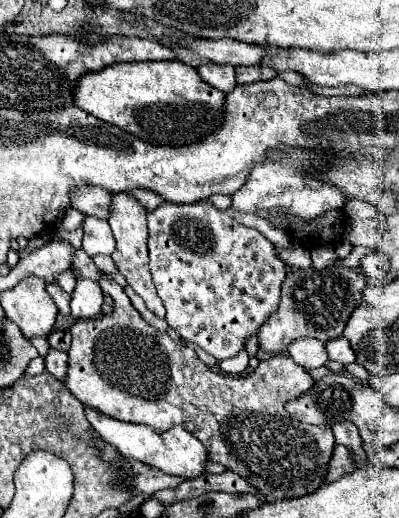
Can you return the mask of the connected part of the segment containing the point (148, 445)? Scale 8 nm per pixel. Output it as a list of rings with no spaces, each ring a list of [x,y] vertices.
[[[84,408],[86,420],[92,424],[92,428],[100,434],[102,440],[106,440],[108,444],[112,444],[122,456],[126,458],[134,458],[140,460],[148,466],[160,468],[166,474],[172,476],[186,476],[186,478],[198,478],[200,474],[204,474],[204,462],[208,460],[204,446],[184,428],[174,426],[172,430],[160,434],[156,430],[152,430],[150,426],[142,426],[142,424],[130,424],[130,422],[122,422],[122,420],[114,420],[102,412],[96,412],[94,408]]]

